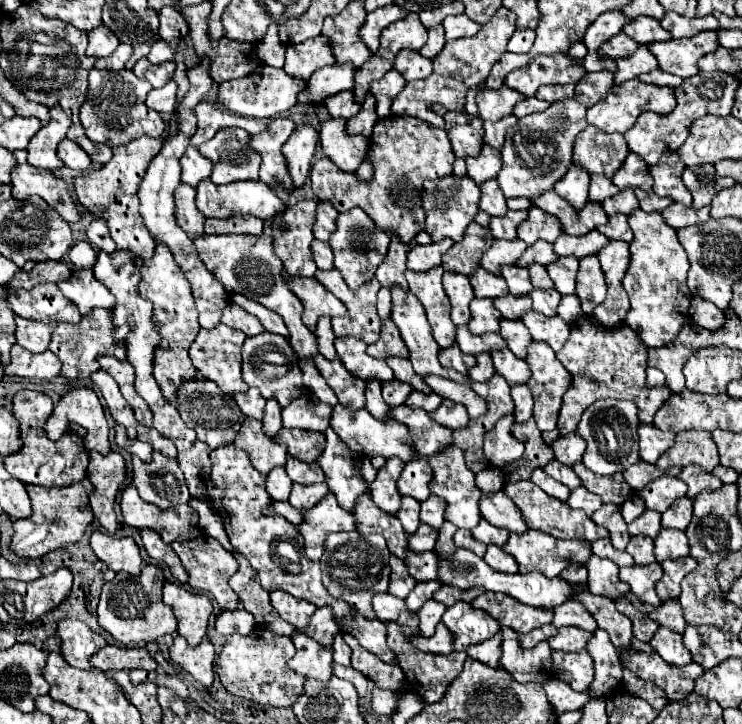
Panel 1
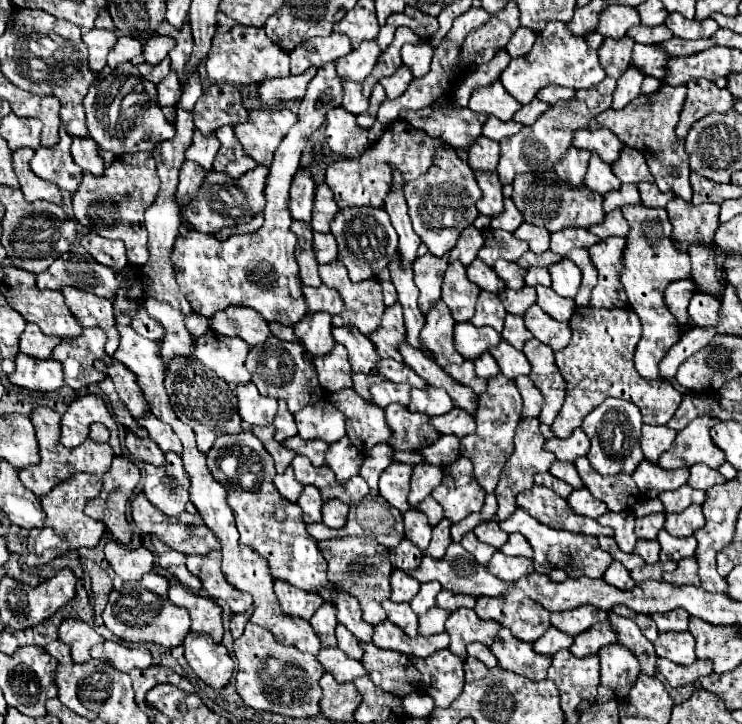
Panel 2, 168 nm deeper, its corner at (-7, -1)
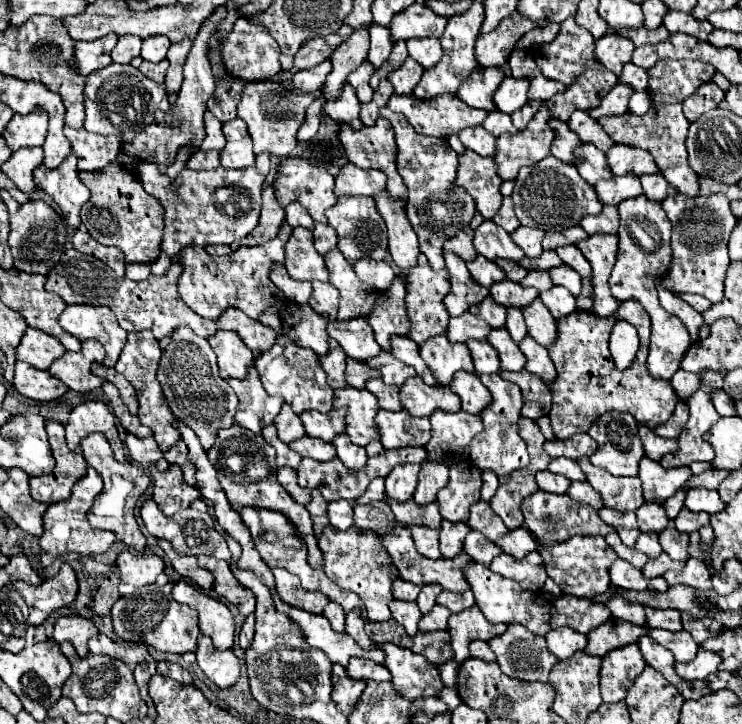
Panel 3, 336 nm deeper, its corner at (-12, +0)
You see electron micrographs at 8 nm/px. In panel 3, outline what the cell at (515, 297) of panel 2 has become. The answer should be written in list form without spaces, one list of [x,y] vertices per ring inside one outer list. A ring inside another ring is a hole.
[[[502,280],[490,288],[490,296],[504,306],[526,308],[538,296],[538,290],[536,288],[524,288],[516,282],[510,282],[510,280]]]

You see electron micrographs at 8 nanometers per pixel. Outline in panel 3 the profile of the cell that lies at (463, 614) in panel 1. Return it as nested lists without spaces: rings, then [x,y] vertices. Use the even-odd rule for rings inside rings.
[[[478,606],[472,610],[464,610],[460,614],[452,614],[448,618],[448,632],[452,636],[452,650],[458,662],[470,658],[468,644],[474,640],[492,640],[496,634],[502,634],[506,624],[490,624]]]

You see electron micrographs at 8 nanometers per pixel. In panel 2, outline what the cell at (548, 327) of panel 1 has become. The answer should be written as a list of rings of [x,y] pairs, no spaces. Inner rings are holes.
[[[531,305],[525,311],[523,321],[525,321],[527,329],[533,333],[533,337],[539,339],[541,343],[549,345],[553,351],[561,351],[571,341],[571,329],[569,329],[569,325],[551,319],[537,305]]]

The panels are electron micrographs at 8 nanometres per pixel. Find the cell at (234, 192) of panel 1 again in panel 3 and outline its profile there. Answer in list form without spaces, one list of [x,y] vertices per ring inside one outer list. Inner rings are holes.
[[[259,154],[252,168],[228,170],[218,168],[212,172],[192,172],[182,170],[178,178],[170,184],[166,174],[160,174],[154,162],[138,162],[138,174],[144,188],[160,198],[164,206],[164,240],[162,250],[174,258],[184,246],[210,246],[210,244],[232,244],[254,230],[262,206],[262,190],[270,170],[270,154]],[[252,170],[252,178],[246,172]],[[242,174],[242,176],[240,176]],[[220,190],[220,198],[218,198]]]

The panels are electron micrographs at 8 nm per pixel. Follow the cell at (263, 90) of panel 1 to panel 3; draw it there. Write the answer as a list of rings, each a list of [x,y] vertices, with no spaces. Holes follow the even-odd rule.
[[[324,60],[322,64],[318,64],[318,66],[314,66],[314,68],[296,72],[294,78],[292,78],[292,86],[294,86],[294,90],[314,94],[314,92],[320,90],[320,82],[324,82],[324,78],[328,76],[330,70],[332,70],[330,60]]]

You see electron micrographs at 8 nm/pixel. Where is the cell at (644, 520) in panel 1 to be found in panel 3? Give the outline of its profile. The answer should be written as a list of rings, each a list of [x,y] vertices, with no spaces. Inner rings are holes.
[[[644,504],[640,506],[640,512],[636,512],[636,516],[642,532],[660,532],[668,526],[666,512],[660,504]]]

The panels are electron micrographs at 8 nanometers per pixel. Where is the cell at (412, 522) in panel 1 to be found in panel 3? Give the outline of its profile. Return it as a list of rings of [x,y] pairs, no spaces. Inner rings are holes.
[[[412,524],[408,526],[412,530],[412,538],[416,542],[416,550],[420,554],[424,554],[426,558],[440,558],[440,550],[438,550],[438,532],[428,528],[428,526],[420,526],[420,524]]]

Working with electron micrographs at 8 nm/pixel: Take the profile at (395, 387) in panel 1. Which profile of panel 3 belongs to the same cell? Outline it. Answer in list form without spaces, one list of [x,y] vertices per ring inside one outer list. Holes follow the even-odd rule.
[[[368,380],[366,388],[372,394],[376,394],[378,402],[380,402],[380,408],[384,408],[384,410],[402,410],[404,408],[400,398],[398,398],[398,388],[396,386],[388,386],[382,380]]]

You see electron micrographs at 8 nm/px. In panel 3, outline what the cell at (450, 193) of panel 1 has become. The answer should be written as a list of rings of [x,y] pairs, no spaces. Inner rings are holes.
[[[390,108],[380,110],[380,116],[388,118],[392,122],[392,128],[396,132],[396,144],[398,144],[398,170],[408,186],[408,206],[406,214],[408,220],[418,234],[420,240],[420,252],[426,254],[430,266],[434,270],[444,268],[444,256],[442,256],[442,244],[458,234],[462,226],[468,226],[470,220],[476,214],[476,204],[472,196],[456,184],[456,170],[458,170],[458,154],[450,148],[446,138],[434,138],[434,136],[420,136],[414,126],[402,116],[392,112]]]

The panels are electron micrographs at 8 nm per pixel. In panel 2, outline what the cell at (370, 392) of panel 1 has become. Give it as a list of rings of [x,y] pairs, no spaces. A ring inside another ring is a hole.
[[[353,373],[353,387],[355,387],[355,391],[357,391],[361,397],[369,397],[369,399],[371,399],[369,385],[379,383],[379,381],[383,381],[381,375],[357,375],[357,373]]]

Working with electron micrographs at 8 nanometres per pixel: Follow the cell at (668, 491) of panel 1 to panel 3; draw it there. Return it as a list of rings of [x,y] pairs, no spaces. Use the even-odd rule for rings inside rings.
[[[688,488],[686,498],[684,498],[684,506],[692,512],[708,512],[708,514],[716,514],[724,508],[718,492],[704,490],[704,488]]]

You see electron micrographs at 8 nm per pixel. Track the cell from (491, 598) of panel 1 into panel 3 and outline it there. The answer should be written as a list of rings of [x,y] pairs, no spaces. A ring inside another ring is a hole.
[[[480,564],[468,566],[468,570],[464,570],[464,574],[468,574],[468,582],[470,582],[472,592],[476,596],[476,606],[482,610],[482,614],[488,618],[488,622],[492,622],[492,624],[516,622],[516,624],[526,626],[532,634],[538,634],[538,636],[546,636],[550,632],[552,602],[546,600],[546,596],[542,592],[522,590],[510,578],[504,578],[504,576],[492,572],[490,568],[484,568]]]

